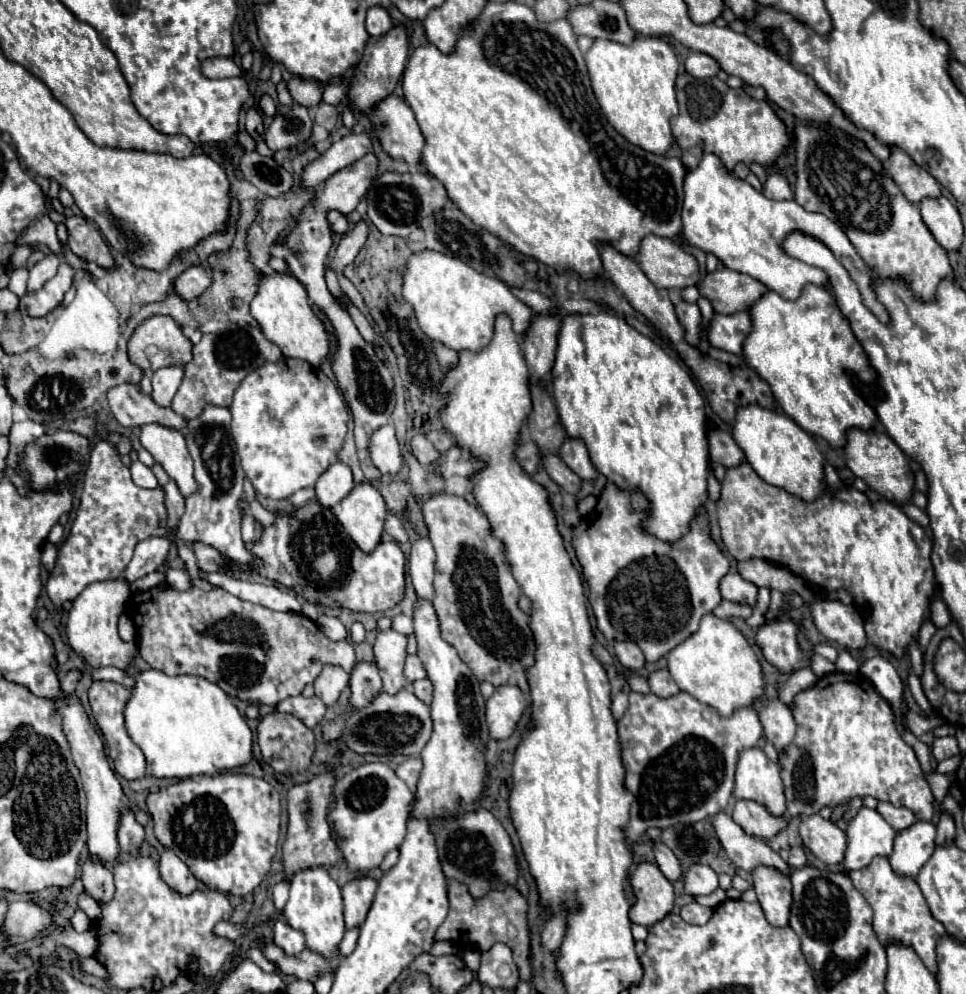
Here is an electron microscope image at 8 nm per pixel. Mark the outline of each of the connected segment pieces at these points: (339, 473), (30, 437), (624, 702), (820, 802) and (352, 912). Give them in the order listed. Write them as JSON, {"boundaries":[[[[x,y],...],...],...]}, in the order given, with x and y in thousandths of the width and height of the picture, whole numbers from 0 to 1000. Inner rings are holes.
{"boundaries":[[[[354,464],[342,468],[342,472],[327,484],[327,500],[340,512],[350,508],[354,500],[360,500],[362,492],[366,492],[364,474]]],[[[31,422],[14,426],[12,434],[10,434],[10,456],[8,456],[8,468],[19,474],[19,456],[23,454],[23,450],[31,444],[35,444],[37,440],[46,438],[50,432],[41,426],[35,426]]],[[[640,697],[640,699],[634,703],[633,715],[638,725],[640,725],[640,723],[644,723],[644,717],[648,717],[650,710],[651,704],[650,698],[648,697]]],[[[861,677],[855,685],[847,685],[843,691],[826,697],[822,709],[826,735],[820,749],[807,760],[816,814],[810,824],[803,824],[783,806],[762,806],[758,824],[770,838],[797,844],[822,820],[841,820],[851,812],[865,814],[884,802],[899,800],[909,806],[921,806],[928,812],[940,812],[952,826],[965,824],[967,802],[946,754],[932,741],[919,705],[907,697],[894,679]]],[[[369,882],[354,892],[356,902],[356,927],[358,933],[375,931],[385,910],[391,888],[385,882]]]]}

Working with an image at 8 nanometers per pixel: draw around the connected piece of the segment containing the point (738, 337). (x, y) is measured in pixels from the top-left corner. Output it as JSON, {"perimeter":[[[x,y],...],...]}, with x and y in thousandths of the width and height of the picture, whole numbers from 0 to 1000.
{"perimeter":[[[774,313],[760,315],[760,317],[739,315],[739,319],[735,323],[733,343],[735,343],[735,347],[739,347],[743,351],[766,357],[776,333],[778,333],[778,321],[776,321]]]}

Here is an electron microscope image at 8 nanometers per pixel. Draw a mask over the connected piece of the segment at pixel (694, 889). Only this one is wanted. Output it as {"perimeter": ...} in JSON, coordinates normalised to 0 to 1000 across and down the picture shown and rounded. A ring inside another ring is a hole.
{"perimeter":[[[716,870],[708,880],[708,894],[712,900],[735,900],[743,894],[743,878],[733,870]]]}

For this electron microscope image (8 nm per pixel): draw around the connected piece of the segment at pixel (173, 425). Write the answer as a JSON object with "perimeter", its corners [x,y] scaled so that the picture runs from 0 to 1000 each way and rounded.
{"perimeter":[[[130,385],[112,393],[112,407],[120,424],[128,430],[147,430],[155,426],[172,428],[174,432],[193,432],[193,422],[184,420],[176,409],[164,409],[155,397],[147,397],[143,387]]]}

